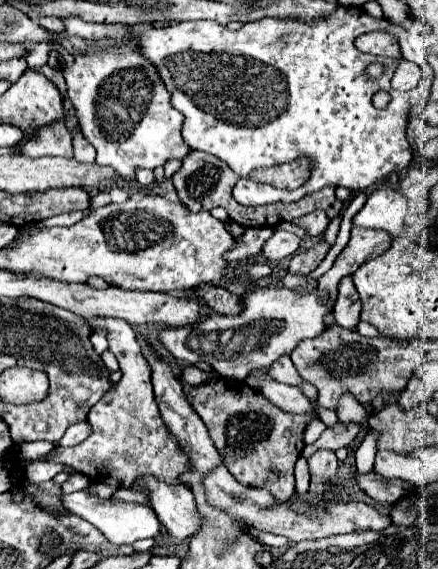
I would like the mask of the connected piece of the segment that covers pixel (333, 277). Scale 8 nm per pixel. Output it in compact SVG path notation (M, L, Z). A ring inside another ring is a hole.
M353 225L351 239L349 239L347 247L339 253L337 261L333 263L333 267L319 279L321 293L331 297L329 303L335 303L337 285L339 285L341 277L347 275L347 273L355 273L367 259L377 257L379 253L383 253L387 243L389 243L389 239L391 237L385 231L365 229L365 227Z

